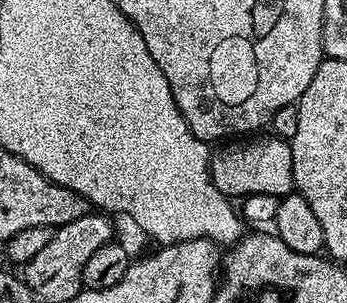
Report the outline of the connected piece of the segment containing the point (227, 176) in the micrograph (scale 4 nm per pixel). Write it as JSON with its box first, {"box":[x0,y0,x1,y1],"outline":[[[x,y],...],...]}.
{"box":[209,136,295,200],"outline":[[[260,136],[225,143],[223,145],[225,147],[217,153],[215,151],[209,159],[212,183],[230,200],[238,200],[252,194],[274,195],[281,198],[293,193],[295,189],[293,184],[293,154],[291,145],[285,139],[275,136],[267,136],[268,138],[256,137]]]}

